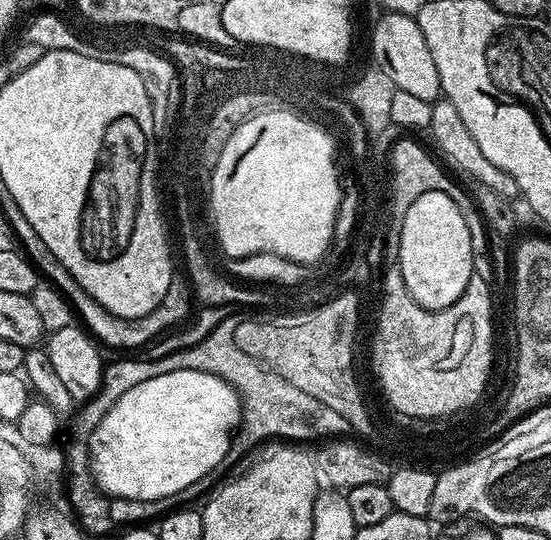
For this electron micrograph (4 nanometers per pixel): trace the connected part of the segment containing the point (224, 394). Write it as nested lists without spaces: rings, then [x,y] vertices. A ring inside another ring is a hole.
[[[176,370],[170,374],[159,375],[156,378],[149,378],[146,382],[141,382],[138,386],[131,387],[126,391],[122,398],[118,398],[114,402],[114,406],[110,406],[110,410],[106,410],[106,418],[102,418],[102,422],[98,422],[98,426],[92,431],[91,438],[88,439],[89,446],[88,456],[92,464],[92,477],[96,480],[96,485],[104,492],[104,495],[118,499],[128,500],[158,500],[166,499],[171,496],[185,492],[194,482],[205,478],[206,474],[219,469],[223,460],[233,451],[232,437],[237,431],[242,415],[242,401],[239,392],[232,385],[227,384],[222,378],[218,378],[212,373],[204,373],[202,370]]]

